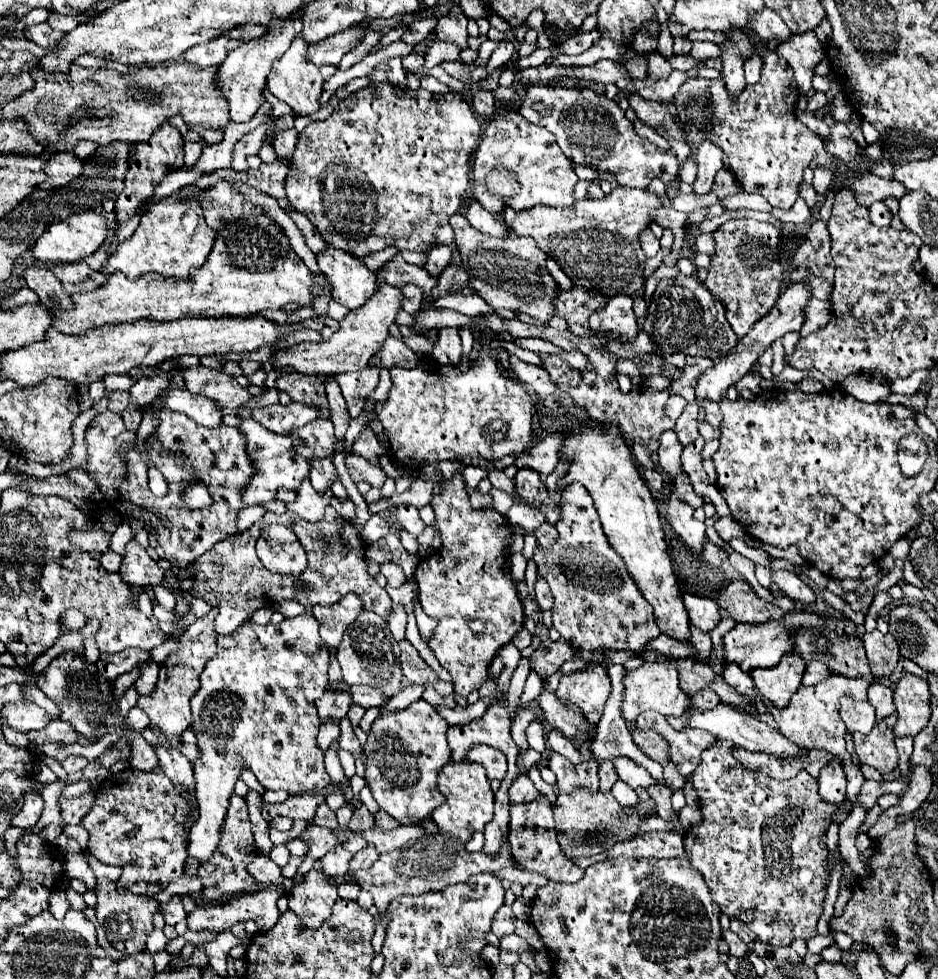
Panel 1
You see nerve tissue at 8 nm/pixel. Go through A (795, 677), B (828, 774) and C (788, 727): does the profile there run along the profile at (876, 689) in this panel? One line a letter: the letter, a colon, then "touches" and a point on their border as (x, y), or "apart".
A: apart
B: apart
C: touches (866, 691)

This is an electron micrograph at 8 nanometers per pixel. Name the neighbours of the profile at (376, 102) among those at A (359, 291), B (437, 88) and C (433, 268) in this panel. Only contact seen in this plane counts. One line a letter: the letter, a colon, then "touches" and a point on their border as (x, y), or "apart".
A: touches (344, 250)
B: touches (433, 92)
C: touches (447, 246)

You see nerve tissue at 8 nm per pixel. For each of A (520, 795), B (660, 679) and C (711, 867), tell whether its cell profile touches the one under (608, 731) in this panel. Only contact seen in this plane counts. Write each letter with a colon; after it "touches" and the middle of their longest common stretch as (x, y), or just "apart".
A: apart
B: touches (624, 697)
C: apart

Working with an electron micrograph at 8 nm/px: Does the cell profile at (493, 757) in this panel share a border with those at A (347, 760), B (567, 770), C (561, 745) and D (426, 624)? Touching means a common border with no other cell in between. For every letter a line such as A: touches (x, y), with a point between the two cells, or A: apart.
A: apart
B: apart
C: apart
D: apart

